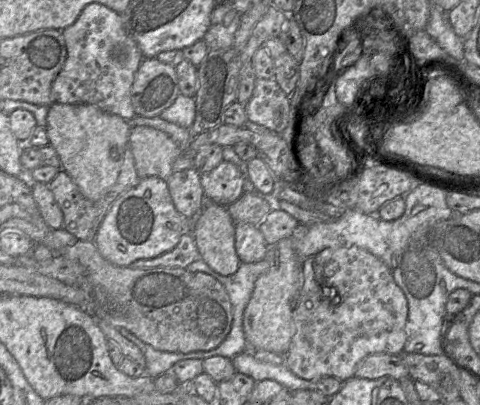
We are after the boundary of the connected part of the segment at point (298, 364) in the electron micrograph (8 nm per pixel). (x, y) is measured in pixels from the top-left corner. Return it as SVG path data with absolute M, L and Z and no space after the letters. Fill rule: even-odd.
M357 247L326 248L302 259L302 286L294 310L294 335L285 355L286 366L310 381L332 376L342 382L354 377L357 364L373 354L401 354L406 342L407 299L389 267L369 251Z

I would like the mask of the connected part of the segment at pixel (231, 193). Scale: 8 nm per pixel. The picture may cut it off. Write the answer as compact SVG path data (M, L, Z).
M223 160L211 171L200 174L208 202L229 206L244 193L244 178L237 165Z

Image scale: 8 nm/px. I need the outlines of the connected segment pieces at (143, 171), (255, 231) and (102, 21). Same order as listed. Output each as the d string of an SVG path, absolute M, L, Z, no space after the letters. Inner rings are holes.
M132 126L129 149L133 153L139 178L156 176L166 181L173 173L174 162L184 152L167 133L149 126Z
M239 222L235 224L235 249L241 262L254 263L265 258L268 244L258 225Z
M90 3L62 33L67 58L52 83L53 102L92 104L125 120L132 120L136 114L131 89L144 56L137 43L127 34L121 15L101 3Z

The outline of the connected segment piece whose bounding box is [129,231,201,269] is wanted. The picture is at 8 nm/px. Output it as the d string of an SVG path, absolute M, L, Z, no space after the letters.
M186 231L180 238L179 243L171 251L155 258L143 258L134 261L131 268L153 268L153 267L181 267L186 268L192 262L200 259L195 240L191 231Z

